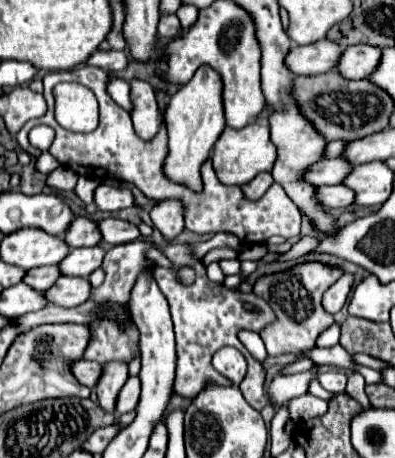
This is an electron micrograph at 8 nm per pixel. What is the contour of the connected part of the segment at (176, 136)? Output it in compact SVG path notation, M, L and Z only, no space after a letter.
M201 66L193 78L171 96L169 106L165 110L165 122L169 132L169 156L165 160L165 174L179 184L189 186L195 192L201 192L201 164L209 158L213 144L221 136L225 128L223 116L223 98L221 98L221 76L209 68Z

